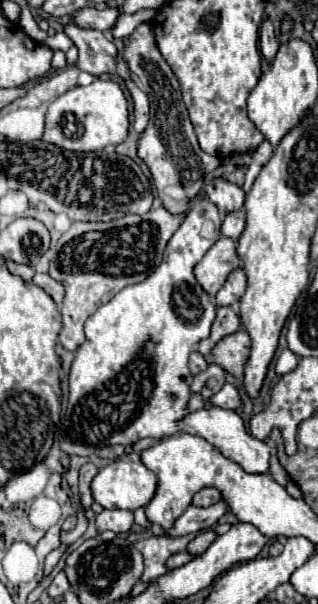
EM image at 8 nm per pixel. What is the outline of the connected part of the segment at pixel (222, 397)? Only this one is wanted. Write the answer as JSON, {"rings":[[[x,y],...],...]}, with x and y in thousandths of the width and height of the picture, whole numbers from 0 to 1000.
{"rings":[[[708,634],[695,641],[689,651],[676,651],[664,661],[657,661],[664,671],[682,671],[682,674],[701,674],[701,677],[745,677],[758,671],[758,657],[752,657],[752,647],[739,637],[726,634]]]}

